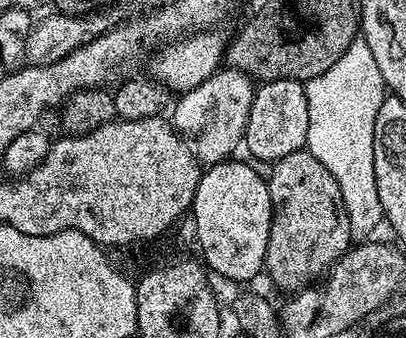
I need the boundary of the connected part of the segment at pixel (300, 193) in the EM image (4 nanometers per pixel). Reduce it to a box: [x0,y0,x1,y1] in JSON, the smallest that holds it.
[264,149,353,289]

